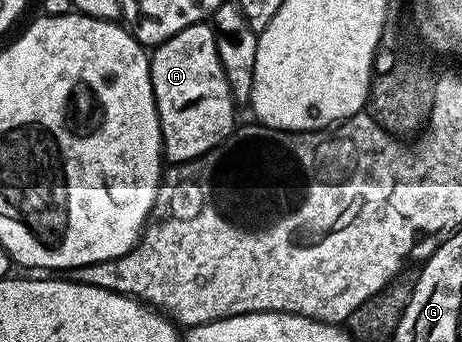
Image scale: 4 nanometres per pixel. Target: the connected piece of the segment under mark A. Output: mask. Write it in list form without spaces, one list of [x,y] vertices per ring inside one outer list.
[[[211,22],[195,23],[160,43],[151,52],[148,60],[150,81],[156,98],[156,108],[160,118],[160,136],[164,142],[164,159],[169,164],[189,163],[192,159],[213,151],[219,143],[232,134],[236,123],[238,104],[232,99],[222,61],[218,61],[216,33]]]

